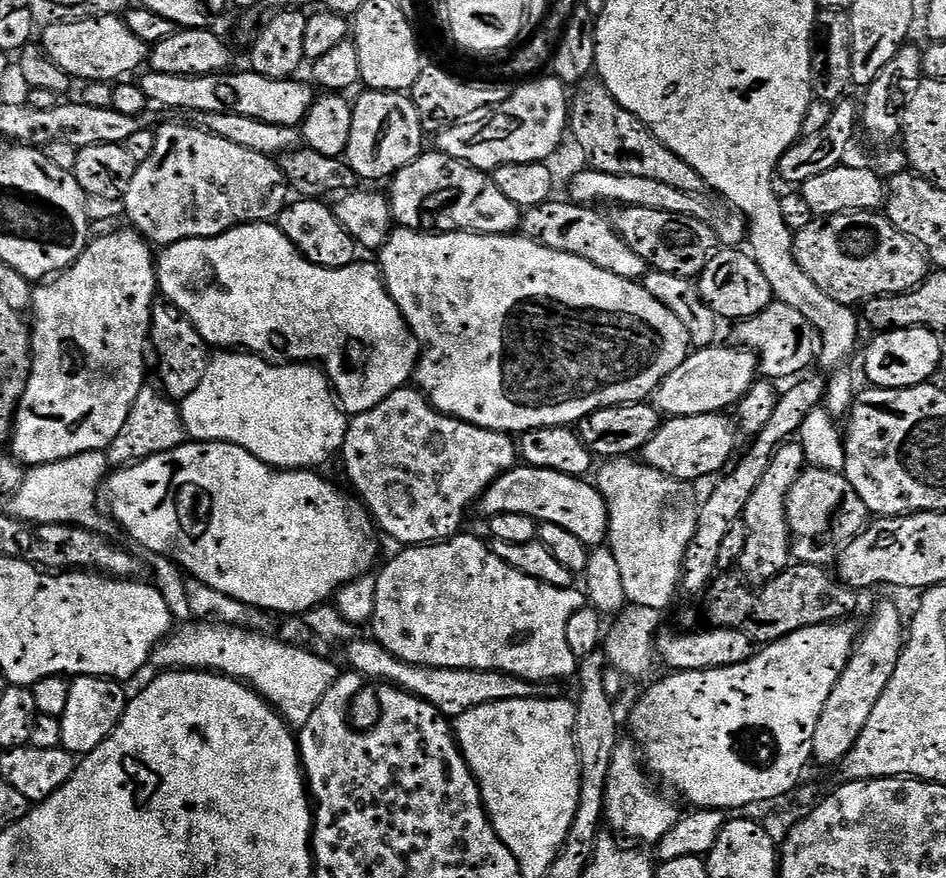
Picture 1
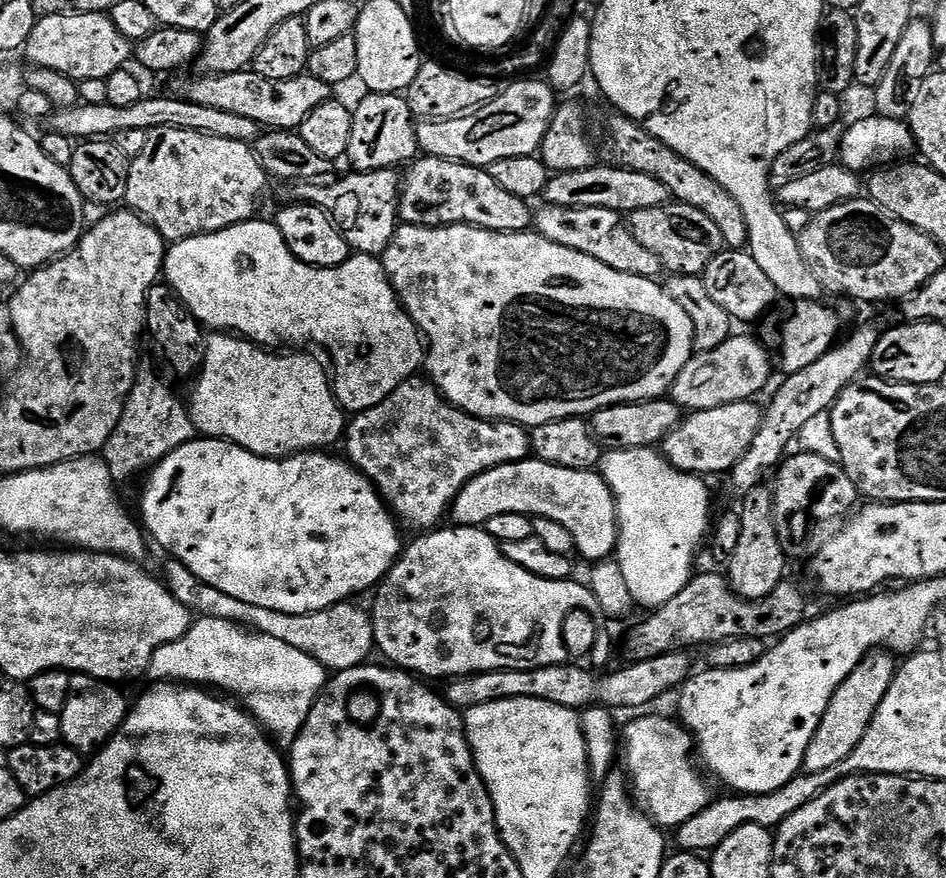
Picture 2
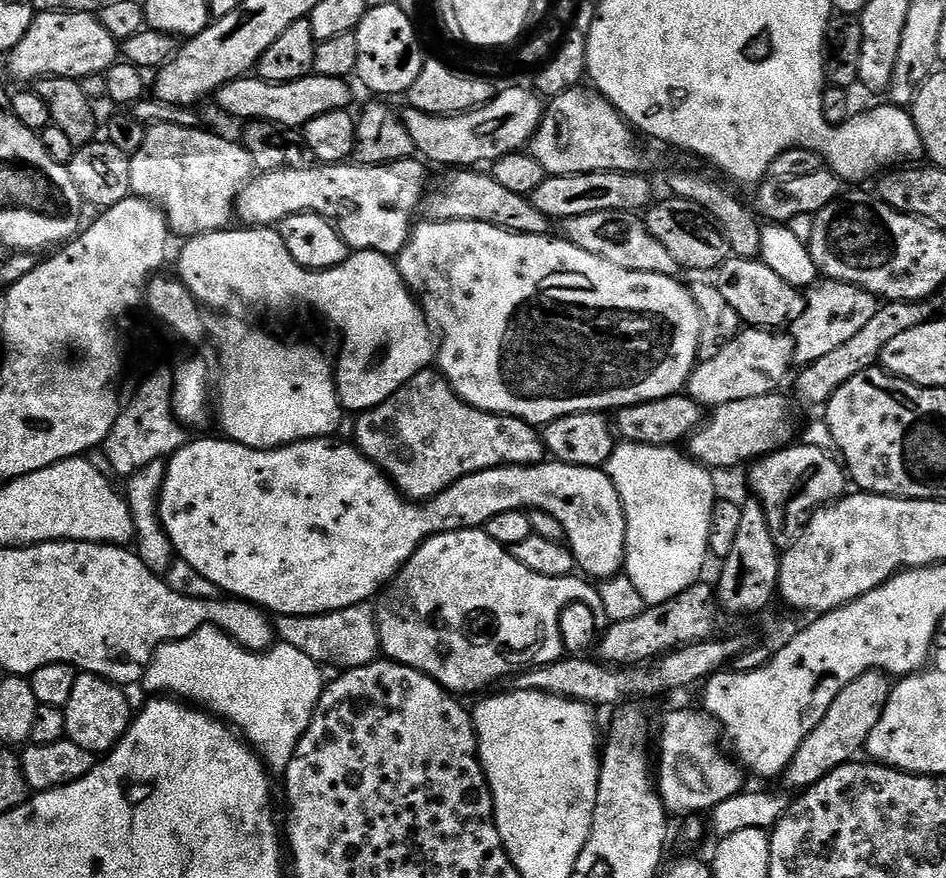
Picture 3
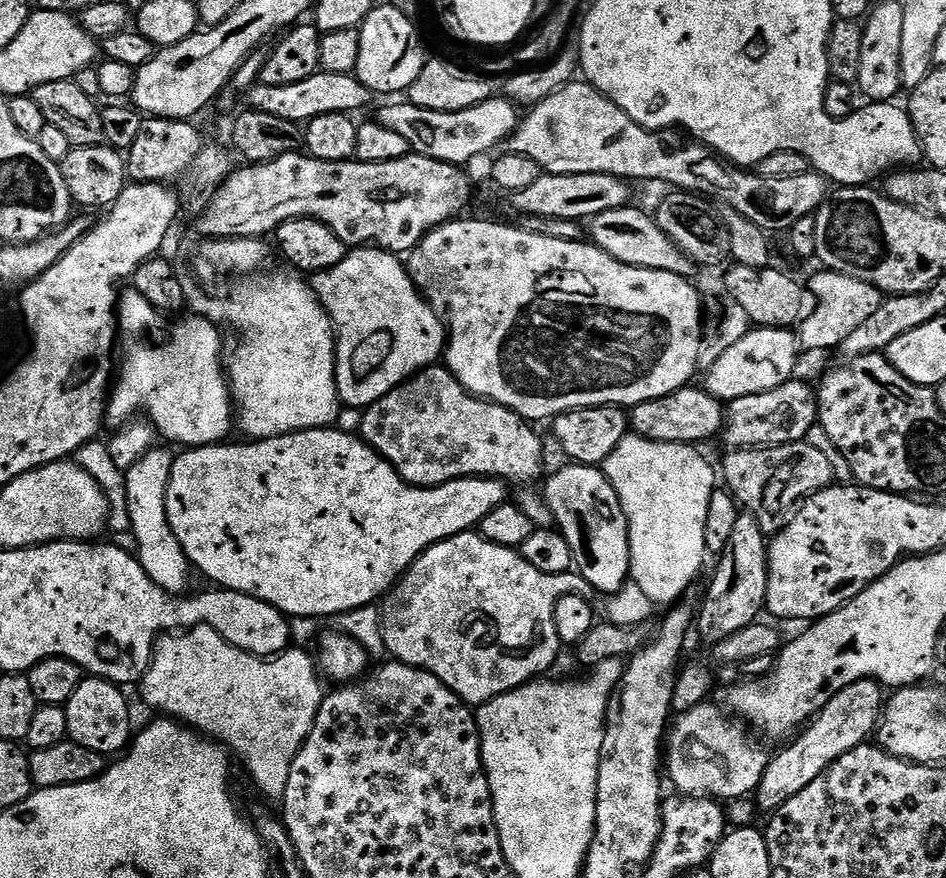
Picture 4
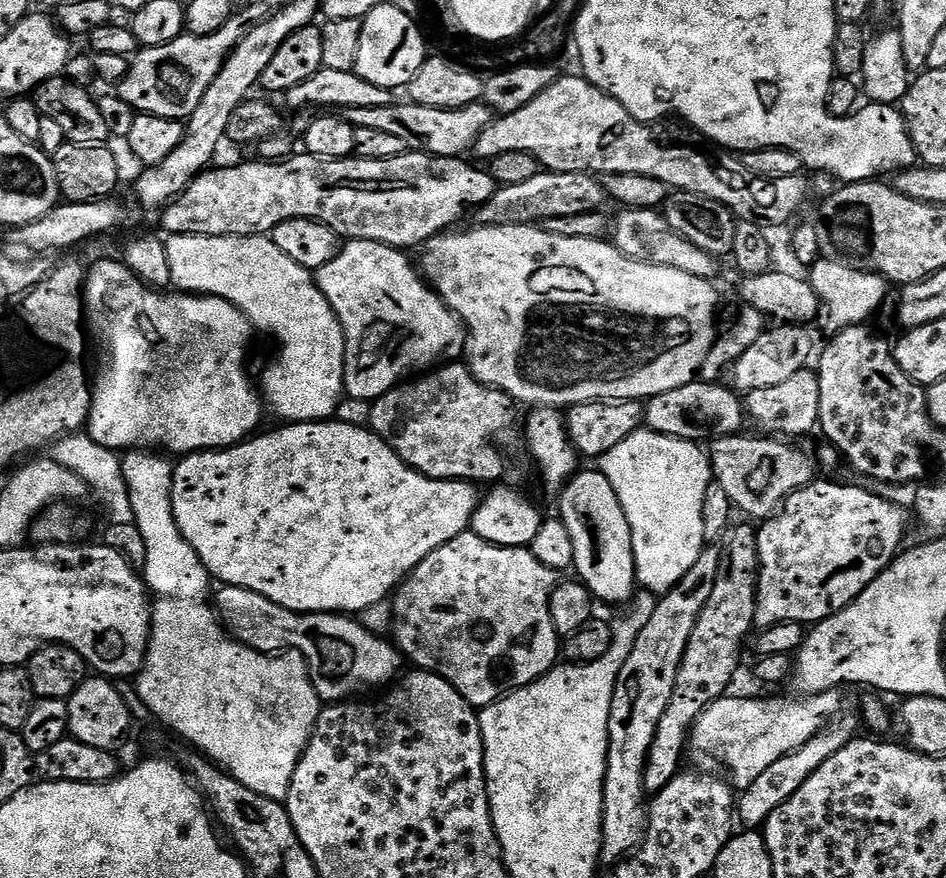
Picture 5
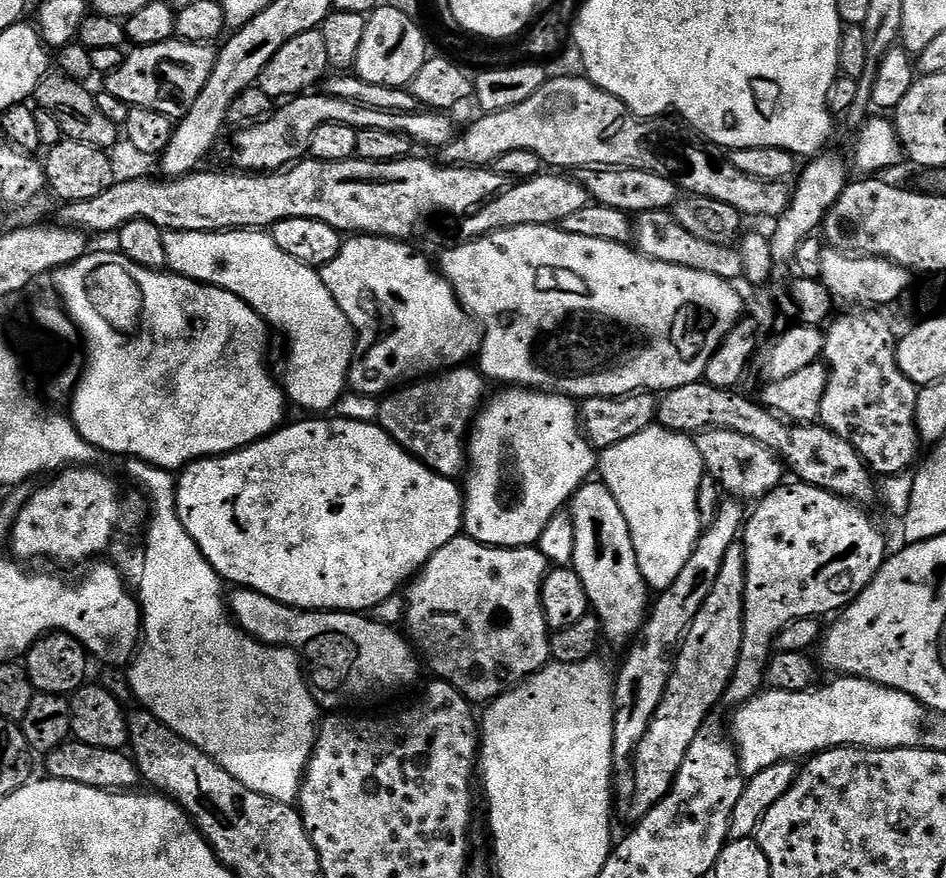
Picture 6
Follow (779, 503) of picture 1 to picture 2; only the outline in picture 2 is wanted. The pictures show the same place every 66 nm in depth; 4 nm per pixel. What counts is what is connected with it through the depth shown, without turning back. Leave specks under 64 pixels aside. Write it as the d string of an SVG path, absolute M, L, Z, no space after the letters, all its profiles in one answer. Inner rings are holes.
M761 486L742 496L738 511L742 518L742 535L738 546L726 565L728 584L742 598L761 600L766 598L786 579L784 562L786 555L779 544L778 530L775 526L775 498L773 489Z

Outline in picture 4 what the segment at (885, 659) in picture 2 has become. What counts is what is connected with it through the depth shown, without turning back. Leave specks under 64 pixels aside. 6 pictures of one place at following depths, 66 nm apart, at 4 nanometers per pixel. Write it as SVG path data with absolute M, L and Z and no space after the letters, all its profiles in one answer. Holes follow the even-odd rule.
M859 680L842 690L833 692L828 704L820 713L775 757L768 765L754 793L757 809L775 810L781 808L794 794L802 794L814 778L818 778L842 754L865 743L875 733L886 703L886 692L874 680Z

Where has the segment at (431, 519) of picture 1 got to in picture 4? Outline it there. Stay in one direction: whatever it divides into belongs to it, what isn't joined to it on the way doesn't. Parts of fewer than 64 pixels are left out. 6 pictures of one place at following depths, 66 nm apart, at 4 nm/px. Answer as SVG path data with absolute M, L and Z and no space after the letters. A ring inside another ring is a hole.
M446 366L428 368L411 380L412 377L387 392L375 404L369 404L358 431L364 443L379 452L407 484L430 488L434 484L445 484L467 476L483 476L505 482L521 480L528 484L531 480L539 481L545 475L544 444L532 429L535 427L523 420L513 408L485 400L483 396L473 396Z

